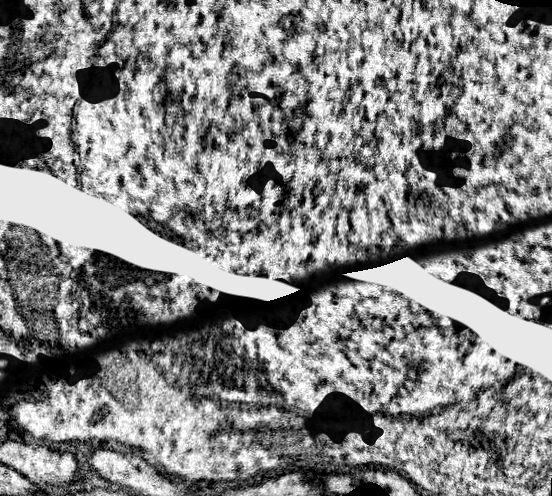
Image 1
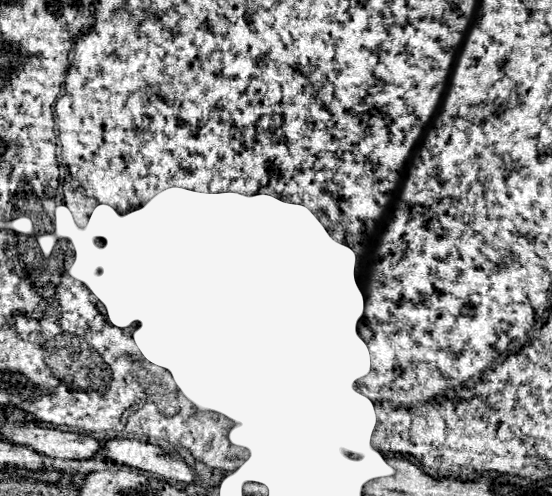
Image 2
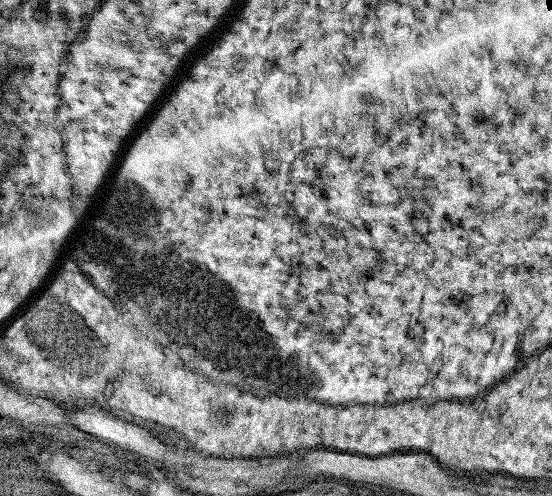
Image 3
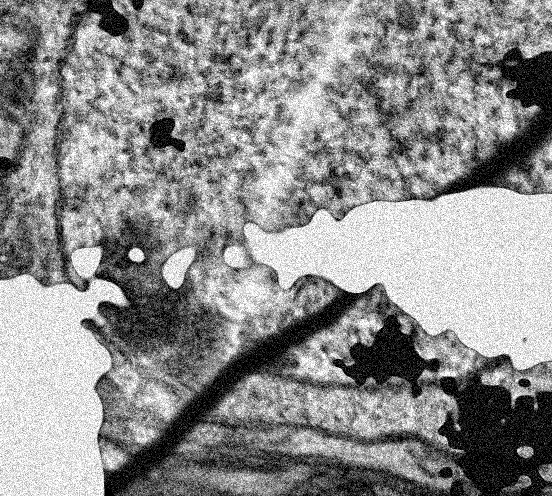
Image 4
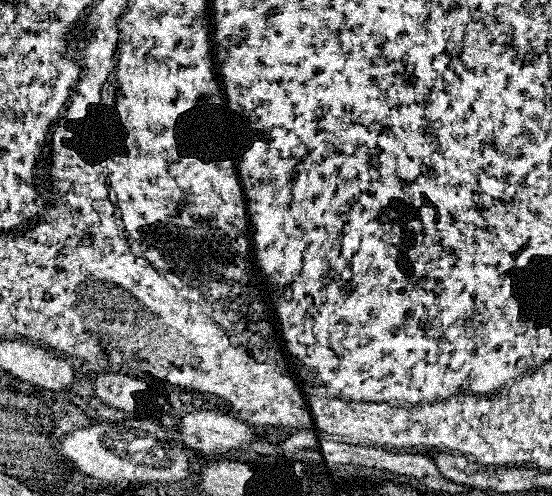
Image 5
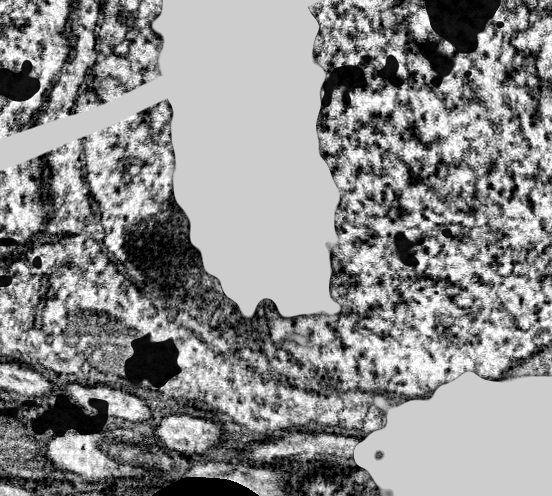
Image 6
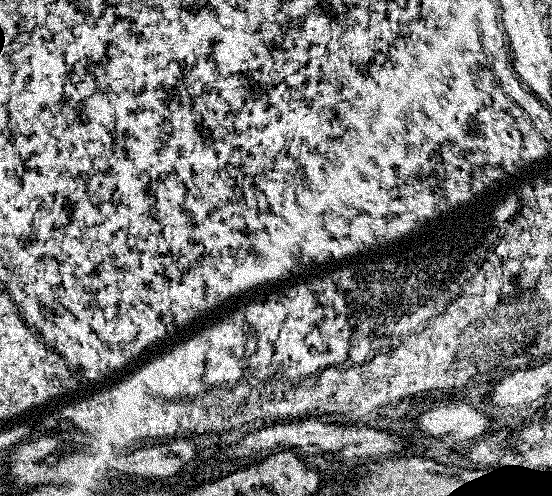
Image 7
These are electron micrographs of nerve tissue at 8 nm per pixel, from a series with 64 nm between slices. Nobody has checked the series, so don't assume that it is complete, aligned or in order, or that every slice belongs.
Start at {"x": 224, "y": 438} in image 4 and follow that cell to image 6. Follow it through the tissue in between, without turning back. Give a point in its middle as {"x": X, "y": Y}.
{"x": 186, "y": 435}

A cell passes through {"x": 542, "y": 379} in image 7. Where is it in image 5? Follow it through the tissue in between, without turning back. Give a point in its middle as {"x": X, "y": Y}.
{"x": 122, "y": 393}

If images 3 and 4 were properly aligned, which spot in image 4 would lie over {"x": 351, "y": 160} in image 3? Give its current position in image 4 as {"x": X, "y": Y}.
{"x": 368, "y": 161}

